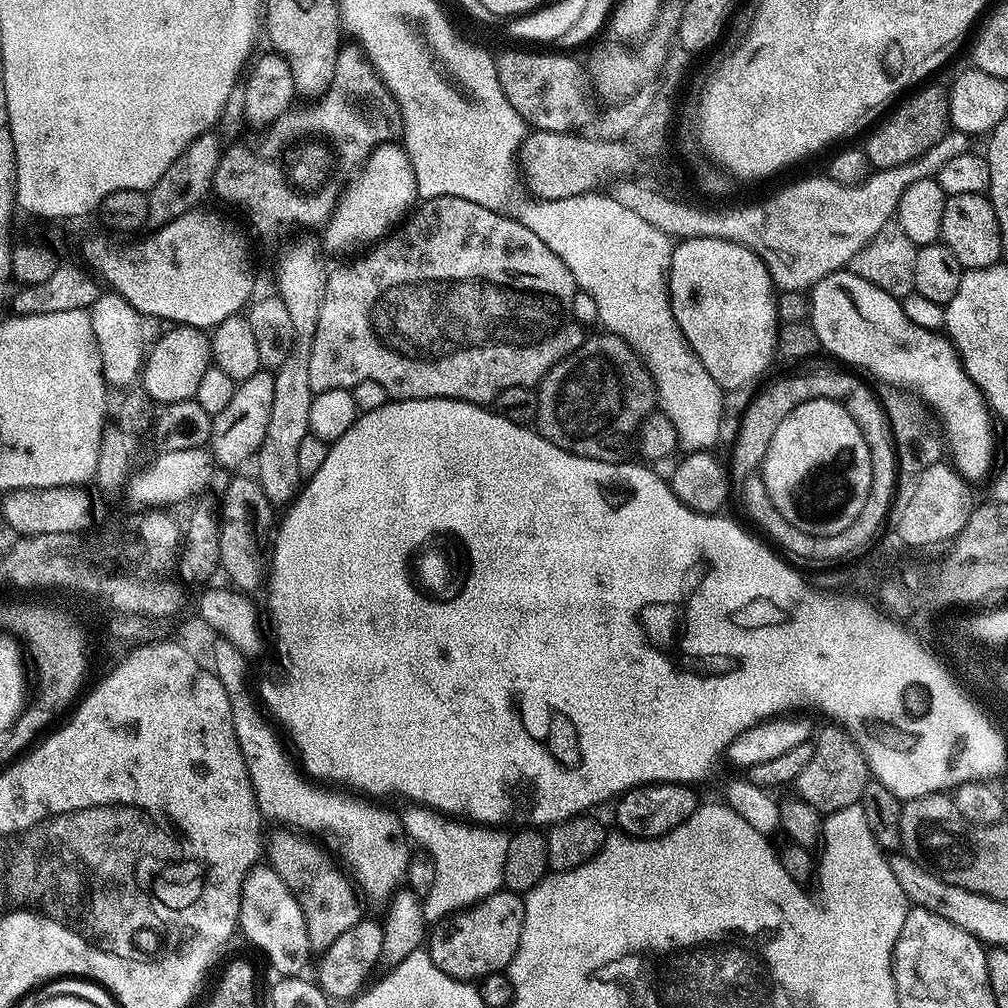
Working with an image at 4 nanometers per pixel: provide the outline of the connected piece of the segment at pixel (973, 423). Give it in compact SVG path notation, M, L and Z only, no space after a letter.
M850 270L831 273L811 287L810 323L814 334L818 334L821 349L837 356L844 363L841 365L853 369L865 368L870 375L877 376L884 383L882 385L903 390L931 409L938 421L947 455L948 452L952 455L950 463L965 480L975 482L991 470L992 451L996 448L996 436L992 433L993 413L979 386L965 370L955 346L943 331L931 332L922 326L914 326L914 322L906 318L897 297L886 294L886 290L878 290L878 286L866 282L866 278L858 278L858 274Z

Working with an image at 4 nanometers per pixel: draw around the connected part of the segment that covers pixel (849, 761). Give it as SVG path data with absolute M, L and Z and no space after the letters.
M839 726L827 727L815 733L814 758L810 758L802 774L798 774L794 785L795 795L822 814L831 814L846 806L859 804L862 790L866 790L870 779L868 764L855 740Z

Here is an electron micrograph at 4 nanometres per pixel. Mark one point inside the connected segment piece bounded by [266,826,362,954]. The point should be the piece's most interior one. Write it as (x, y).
(330, 905)

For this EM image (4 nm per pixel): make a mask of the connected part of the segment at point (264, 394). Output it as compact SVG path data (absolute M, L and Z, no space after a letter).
M261 370L250 378L239 381L234 398L230 398L226 410L214 417L210 451L213 461L224 468L236 468L253 459L266 438L266 426L270 426L270 406L274 406L274 375Z

